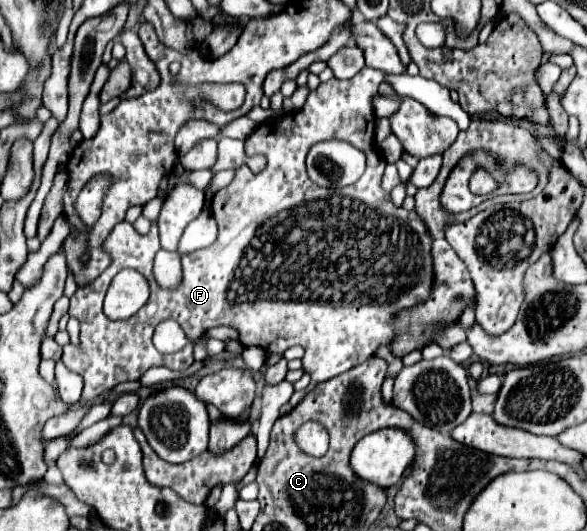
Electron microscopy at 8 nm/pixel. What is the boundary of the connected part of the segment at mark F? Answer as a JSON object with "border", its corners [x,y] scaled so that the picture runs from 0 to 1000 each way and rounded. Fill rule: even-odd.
{"border":[[[620,126],[606,145],[593,149],[593,153],[562,149],[562,153],[555,153],[555,156],[545,156],[542,168],[528,171],[528,179],[525,179],[525,186],[521,186],[521,194],[518,194],[518,202],[514,202],[511,209],[504,209],[504,213],[484,213],[484,217],[463,220],[463,224],[457,224],[453,232],[440,235],[440,243],[419,262],[419,277],[416,277],[416,281],[419,281],[419,292],[422,292],[422,296],[429,296],[429,292],[436,292],[436,288],[450,288],[450,292],[457,296],[457,315],[453,315],[443,330],[429,330],[419,311],[405,315],[399,341],[395,341],[388,352],[375,356],[375,360],[365,367],[365,375],[361,375],[361,401],[365,401],[365,409],[368,409],[368,416],[371,416],[371,454],[365,454],[365,458],[361,458],[358,465],[351,465],[351,469],[337,469],[337,473],[327,473],[327,476],[320,476],[320,480],[310,480],[310,533],[307,533],[300,544],[276,544],[276,540],[262,529],[259,495],[262,495],[262,480],[273,473],[269,424],[266,424],[266,416],[259,420],[259,431],[256,431],[249,443],[232,439],[232,431],[228,431],[218,416],[208,416],[208,420],[201,420],[201,427],[194,427],[194,435],[187,439],[187,450],[181,450],[181,473],[184,473],[187,484],[191,484],[191,499],[187,499],[170,522],[164,522],[164,529],[150,533],[150,537],[143,537],[143,540],[133,540],[129,552],[123,556],[123,563],[119,563],[119,593],[136,605],[136,646],[133,646],[133,650],[112,650],[112,653],[109,653],[109,672],[106,672],[106,680],[109,680],[109,687],[112,687],[119,699],[129,699],[129,702],[136,702],[136,706],[143,710],[143,721],[147,721],[147,725],[143,725],[143,740],[140,740],[140,759],[160,755],[167,744],[174,744],[177,736],[198,729],[201,721],[239,714],[256,691],[266,691],[266,687],[276,687],[276,691],[286,691],[286,695],[317,695],[317,691],[324,691],[327,680],[330,680],[330,648],[354,620],[371,616],[371,612],[402,616],[402,620],[409,623],[409,646],[416,646],[416,650],[440,650],[440,653],[446,653],[446,657],[453,661],[457,672],[467,669],[467,665],[484,665],[487,653],[497,653],[497,650],[504,650],[504,646],[521,657],[518,676],[514,676],[514,695],[518,695],[521,702],[528,702],[530,719],[518,734],[518,740],[497,744],[491,757],[497,765],[508,763],[508,759],[532,736],[532,729],[538,729],[542,721],[549,721],[549,718],[569,710],[569,706],[579,702],[579,699],[593,699],[593,695],[600,695],[600,691],[620,684],[624,676],[630,676],[634,669],[641,669],[641,661],[644,661],[647,650],[664,650],[664,646],[671,642],[671,620],[668,620],[668,612],[671,612],[671,601],[678,597],[678,589],[688,586],[688,582],[709,578],[709,574],[716,574],[716,571],[722,571],[722,567],[729,563],[729,556],[733,556],[733,548],[736,548],[736,533],[739,533],[739,495],[736,495],[736,476],[733,476],[733,473],[736,473],[736,446],[733,446],[733,439],[729,439],[729,431],[726,431],[719,409],[709,405],[709,397],[692,397],[688,390],[678,390],[678,405],[661,405],[661,397],[658,397],[658,390],[661,390],[668,379],[664,379],[664,363],[658,363],[658,360],[651,356],[651,348],[647,348],[647,337],[651,337],[651,326],[654,326],[654,315],[658,315],[658,299],[654,299],[654,292],[651,292],[644,281],[637,281],[641,220],[637,220],[637,205],[634,205],[634,183],[644,175],[644,160],[651,156],[651,149],[654,149],[654,137],[644,134],[644,130],[634,130],[634,126]],[[569,258],[576,258],[576,262],[583,262],[583,266],[593,266],[593,269],[600,269],[603,277],[613,277],[613,281],[627,292],[627,315],[624,315],[620,330],[610,337],[610,345],[593,348],[593,352],[583,352],[583,356],[552,356],[552,352],[542,352],[542,348],[535,348],[535,345],[528,341],[528,333],[521,330],[518,299],[521,299],[525,281],[528,281],[535,269],[555,266],[555,262],[569,262]],[[208,503],[225,503],[225,507],[239,510],[239,514],[252,525],[252,533],[256,533],[256,563],[252,563],[252,571],[249,571],[232,593],[225,593],[218,605],[191,605],[191,601],[184,601],[184,597],[177,593],[177,586],[174,586],[174,567],[177,567],[181,544],[184,544],[184,537],[187,537],[187,525],[191,525]],[[279,601],[300,601],[300,605],[310,612],[313,627],[317,627],[322,648],[317,650],[307,665],[279,669],[279,665],[273,665],[273,661],[262,661],[259,631],[262,631],[266,612],[269,612],[273,605],[279,605]]]}

